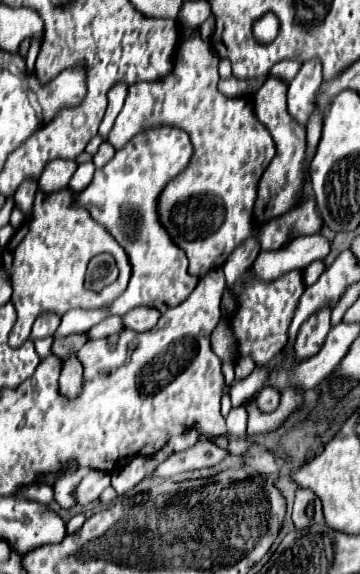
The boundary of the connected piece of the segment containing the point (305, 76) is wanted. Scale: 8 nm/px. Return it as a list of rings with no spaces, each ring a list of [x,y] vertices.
[[[309,60],[301,66],[297,76],[289,82],[289,92],[287,92],[287,106],[289,114],[295,116],[299,124],[305,124],[309,114],[313,112],[315,106],[315,94],[323,82],[321,74],[321,62],[319,60]]]

